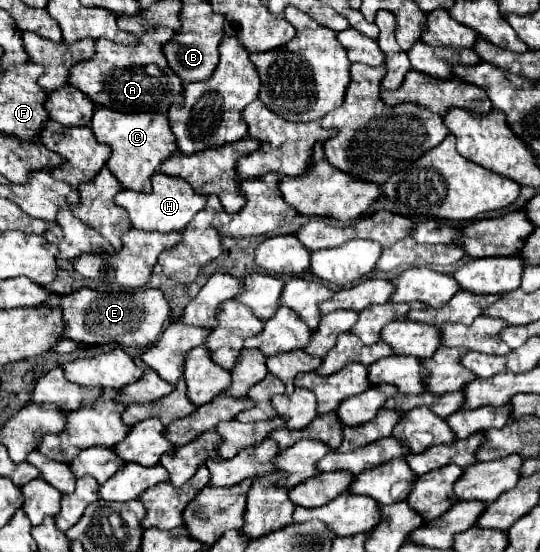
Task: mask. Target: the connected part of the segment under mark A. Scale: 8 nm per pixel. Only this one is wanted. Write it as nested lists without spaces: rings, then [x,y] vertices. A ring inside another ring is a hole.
[[[154,27],[146,29],[138,45],[120,45],[108,39],[96,41],[96,57],[90,61],[82,61],[72,67],[70,85],[86,93],[96,105],[104,105],[122,113],[168,113],[172,105],[182,105],[184,83],[172,69],[168,69],[168,61],[164,61],[164,41],[174,37],[172,29]]]

